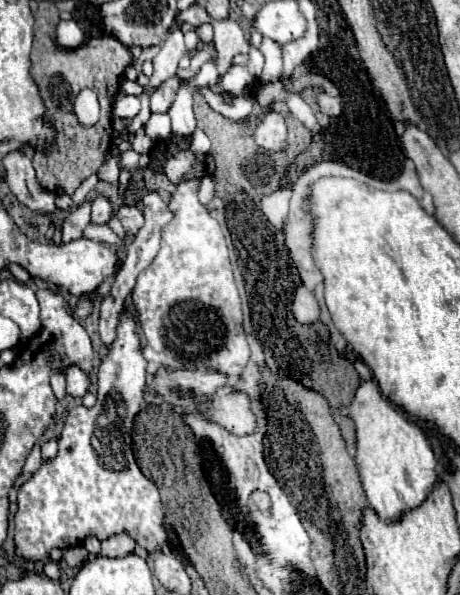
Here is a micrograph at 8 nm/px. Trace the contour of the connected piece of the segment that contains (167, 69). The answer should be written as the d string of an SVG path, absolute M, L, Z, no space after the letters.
M176 28L170 32L170 36L166 38L166 42L162 44L162 50L158 52L158 56L152 60L154 62L154 74L144 90L144 94L140 98L150 98L150 88L156 88L160 82L164 82L166 78L170 78L176 68L180 58L184 56L184 34Z

